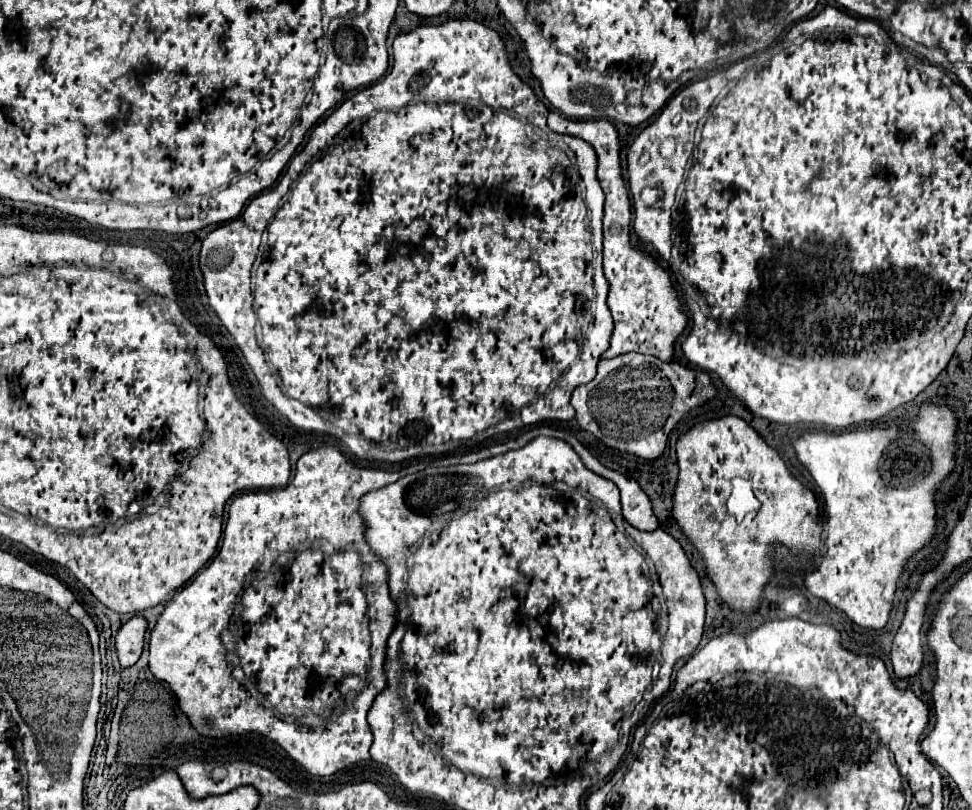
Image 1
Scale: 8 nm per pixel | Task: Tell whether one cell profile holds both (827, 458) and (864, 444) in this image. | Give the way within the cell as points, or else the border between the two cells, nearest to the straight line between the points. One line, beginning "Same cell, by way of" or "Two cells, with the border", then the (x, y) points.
Same cell, by way of (845, 454)

